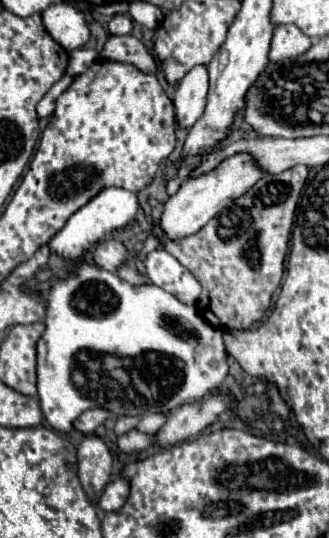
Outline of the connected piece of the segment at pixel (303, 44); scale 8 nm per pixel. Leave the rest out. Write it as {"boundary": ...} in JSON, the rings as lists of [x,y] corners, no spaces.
{"boundary":[[[281,24],[273,32],[271,40],[271,62],[281,62],[287,58],[295,58],[299,54],[305,54],[311,46],[311,38],[305,36],[295,24]]]}

